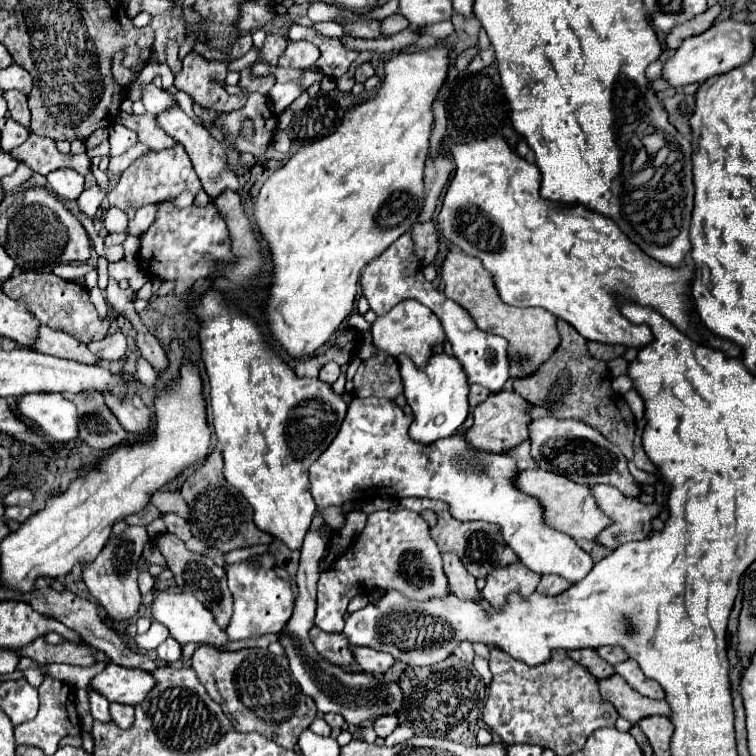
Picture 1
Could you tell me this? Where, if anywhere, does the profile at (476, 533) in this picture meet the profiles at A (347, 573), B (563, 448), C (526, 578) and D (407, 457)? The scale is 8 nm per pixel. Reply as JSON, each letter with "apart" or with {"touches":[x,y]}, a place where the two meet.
{"A":{"touches":[434,541]},"B":"apart","C":{"touches":[501,566]},"D":{"touches":[468,520]}}

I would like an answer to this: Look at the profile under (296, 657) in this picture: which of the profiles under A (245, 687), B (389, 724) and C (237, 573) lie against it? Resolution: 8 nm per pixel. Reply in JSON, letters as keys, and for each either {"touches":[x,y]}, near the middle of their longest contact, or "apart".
{"A":{"touches":[299,685]},"B":{"touches":[384,715]},"C":{"touches":[290,615]}}

